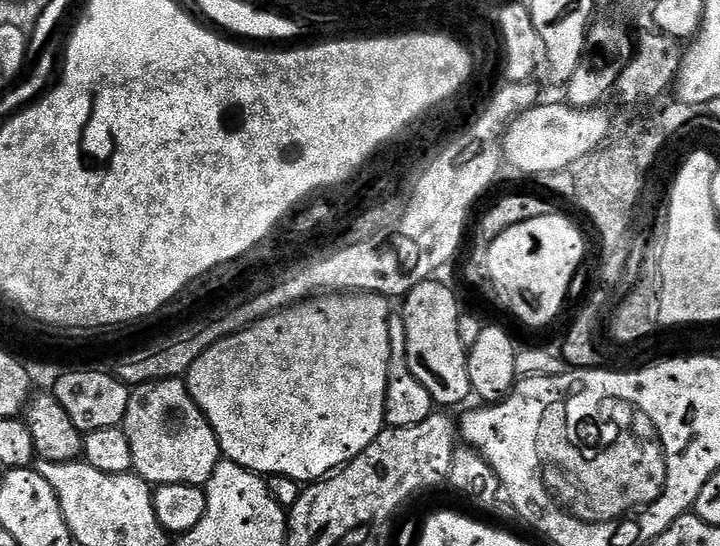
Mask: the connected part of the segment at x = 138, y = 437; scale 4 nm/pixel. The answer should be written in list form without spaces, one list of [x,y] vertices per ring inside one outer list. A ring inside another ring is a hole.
[[[180,378],[160,380],[151,386],[135,385],[128,397],[122,427],[126,438],[130,438],[135,475],[153,486],[207,485],[214,474],[214,466],[218,466],[222,459],[220,443],[210,422],[189,394],[187,383]]]

